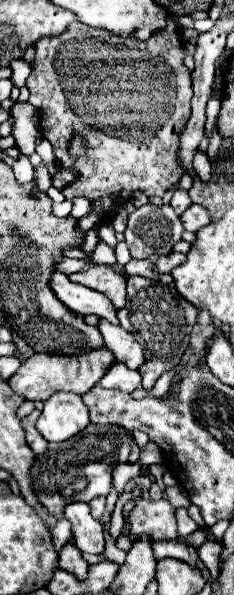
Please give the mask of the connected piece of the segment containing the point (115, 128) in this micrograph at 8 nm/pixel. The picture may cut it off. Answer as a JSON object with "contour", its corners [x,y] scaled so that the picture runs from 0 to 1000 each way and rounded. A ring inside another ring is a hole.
{"contour":[[[718,27],[709,47],[658,54],[615,71],[316,37],[256,61],[162,67],[145,81],[154,101],[137,124],[111,134],[128,151],[120,171],[171,188],[179,229],[231,245],[231,262],[256,282],[316,286],[333,296],[256,319],[282,336],[308,339],[325,329],[359,329],[385,336],[393,350],[427,350],[462,360],[496,356],[581,323],[607,323],[632,333],[701,329],[709,319],[735,316],[778,296],[778,282],[761,282],[761,269],[744,269],[744,262],[761,252],[761,222],[778,222],[778,208],[795,208],[795,195],[812,192],[821,161],[812,118],[778,104],[786,81],[744,30]],[[316,225],[342,225],[368,235],[385,269],[299,269],[282,245]]]}

